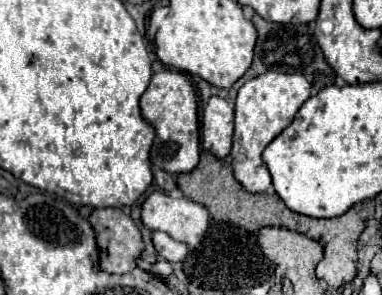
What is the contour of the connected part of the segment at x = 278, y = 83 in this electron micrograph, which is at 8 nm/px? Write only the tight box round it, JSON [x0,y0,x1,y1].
[231,72,311,194]

